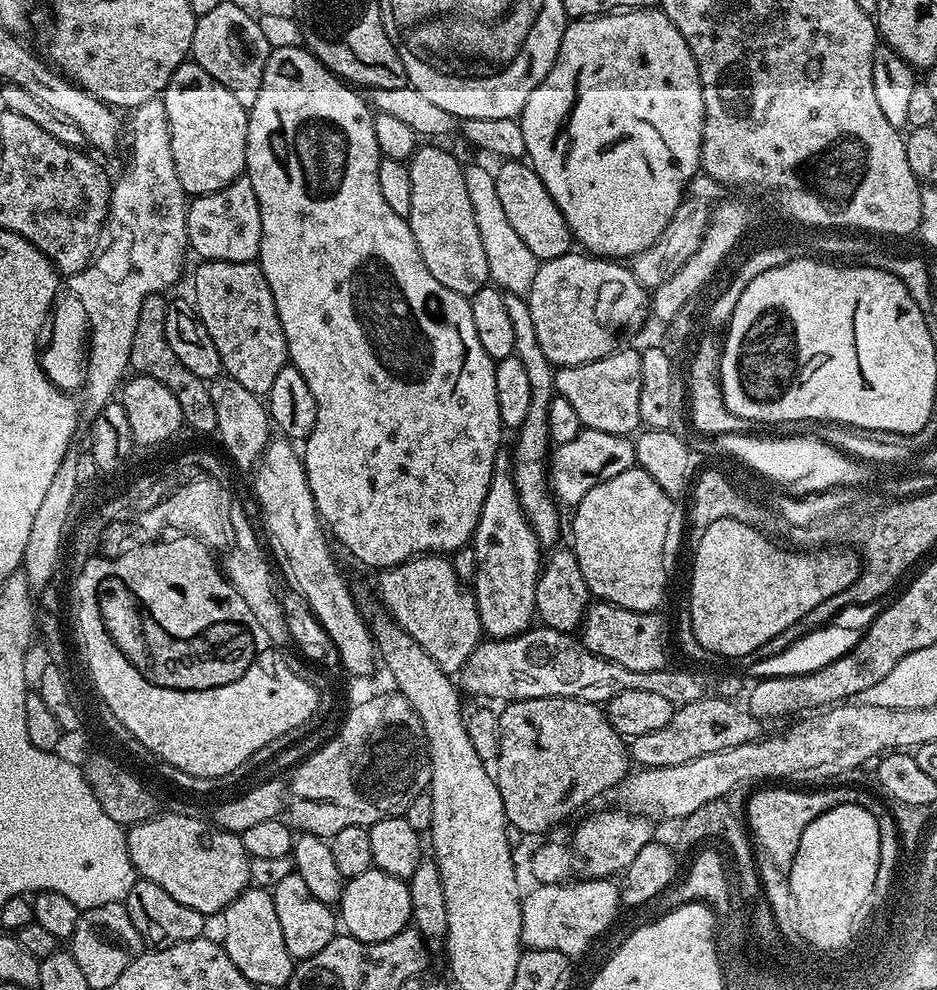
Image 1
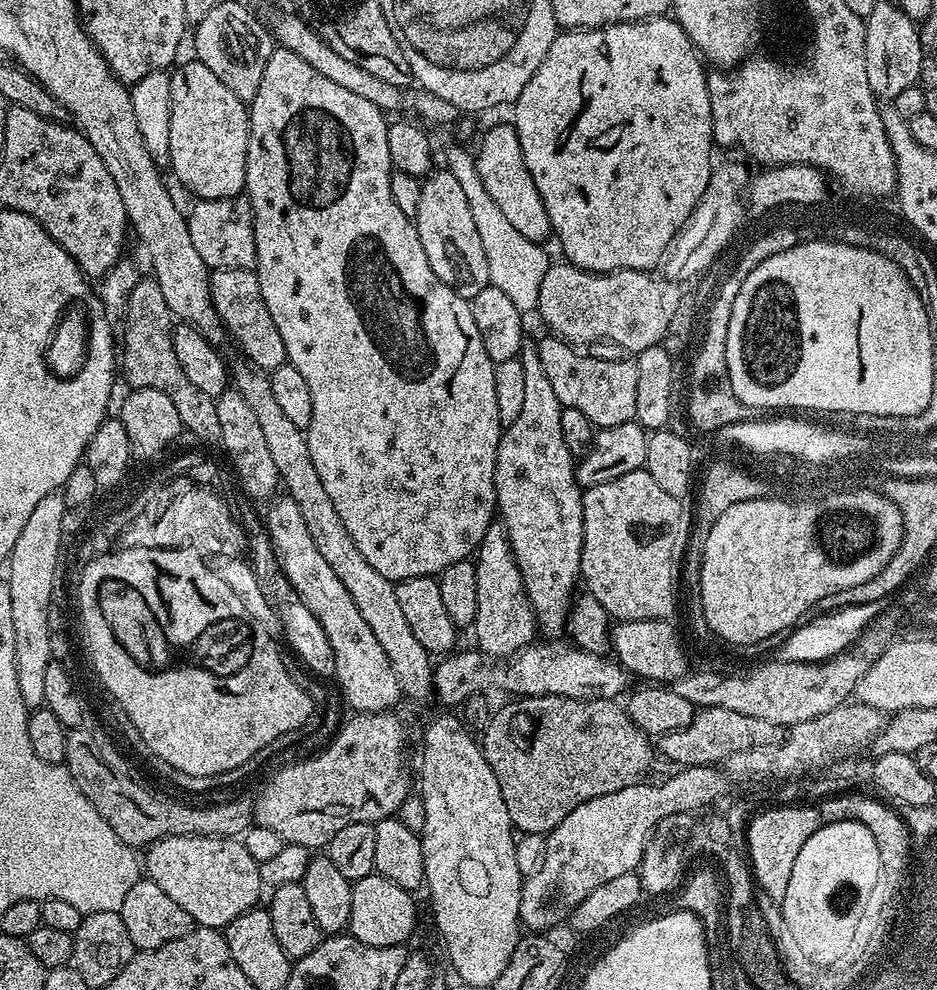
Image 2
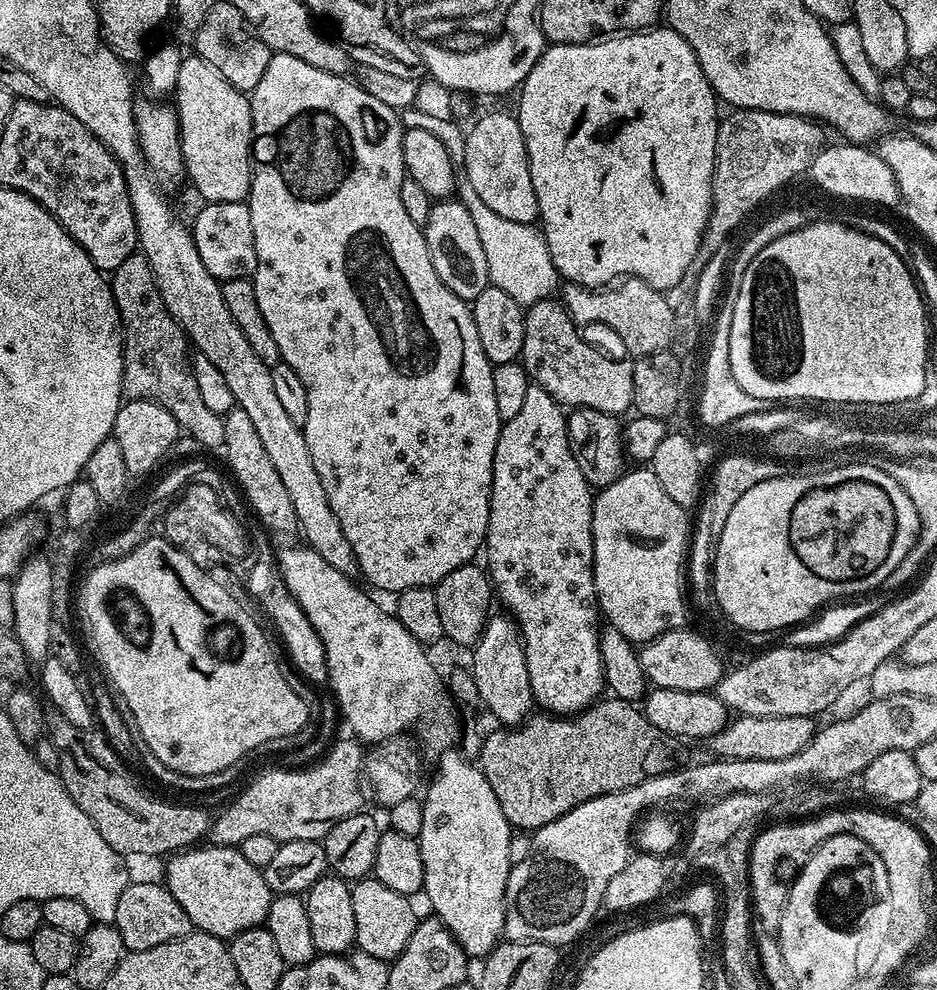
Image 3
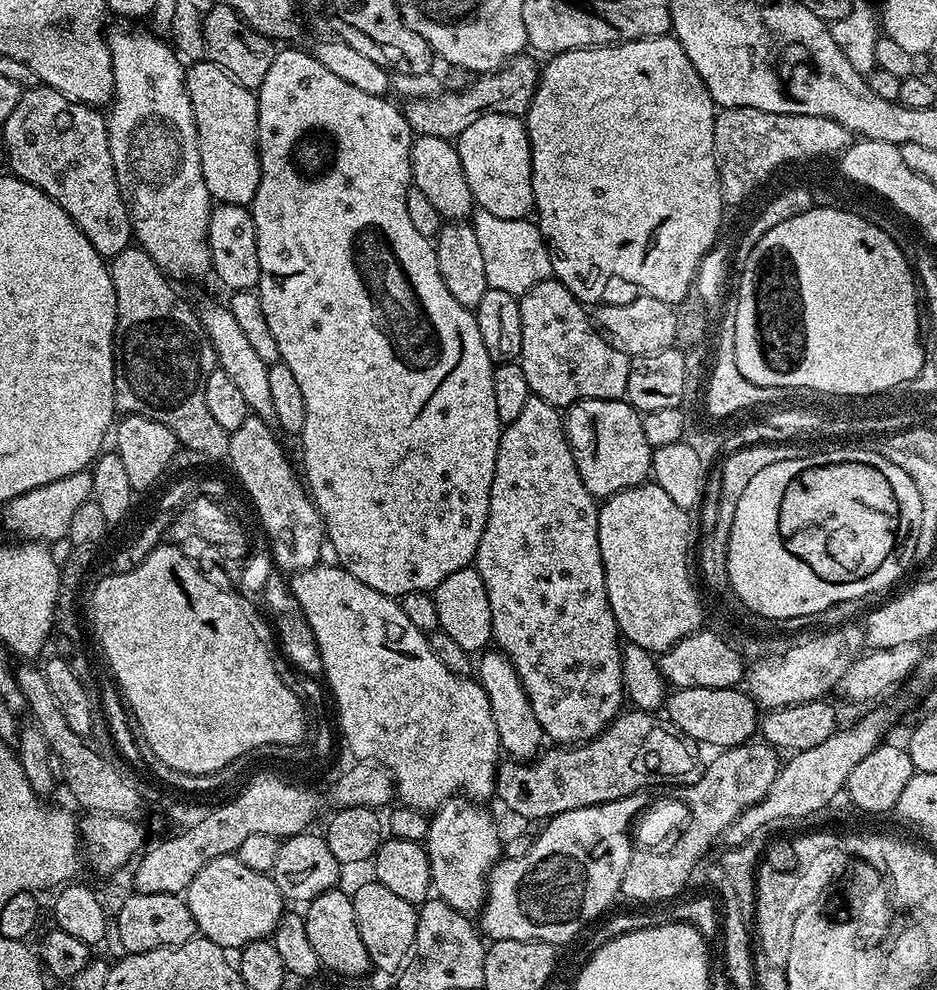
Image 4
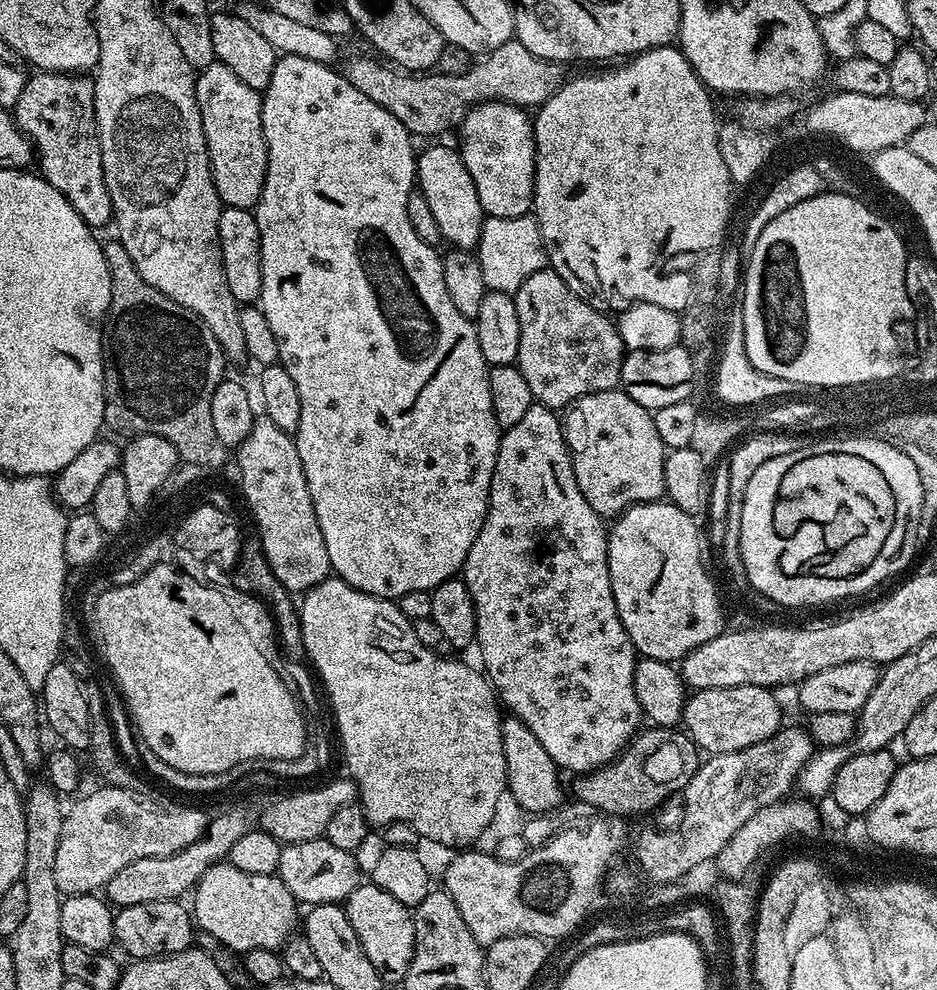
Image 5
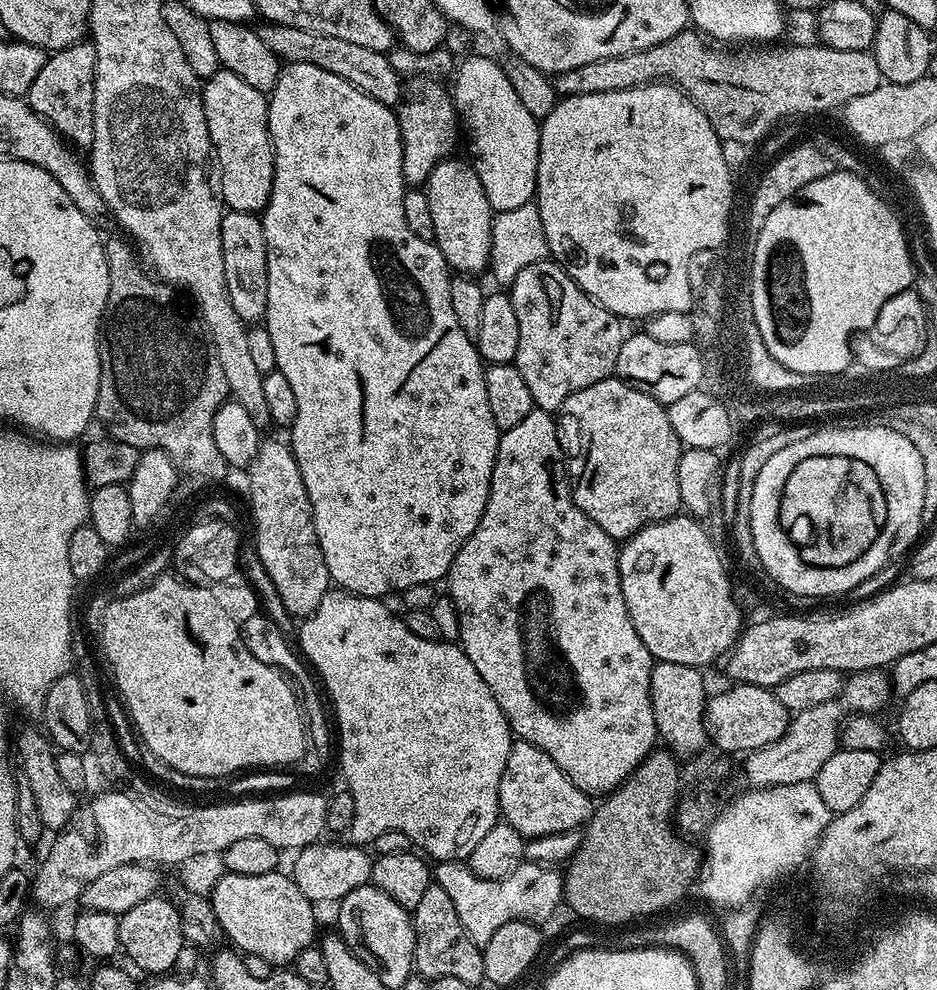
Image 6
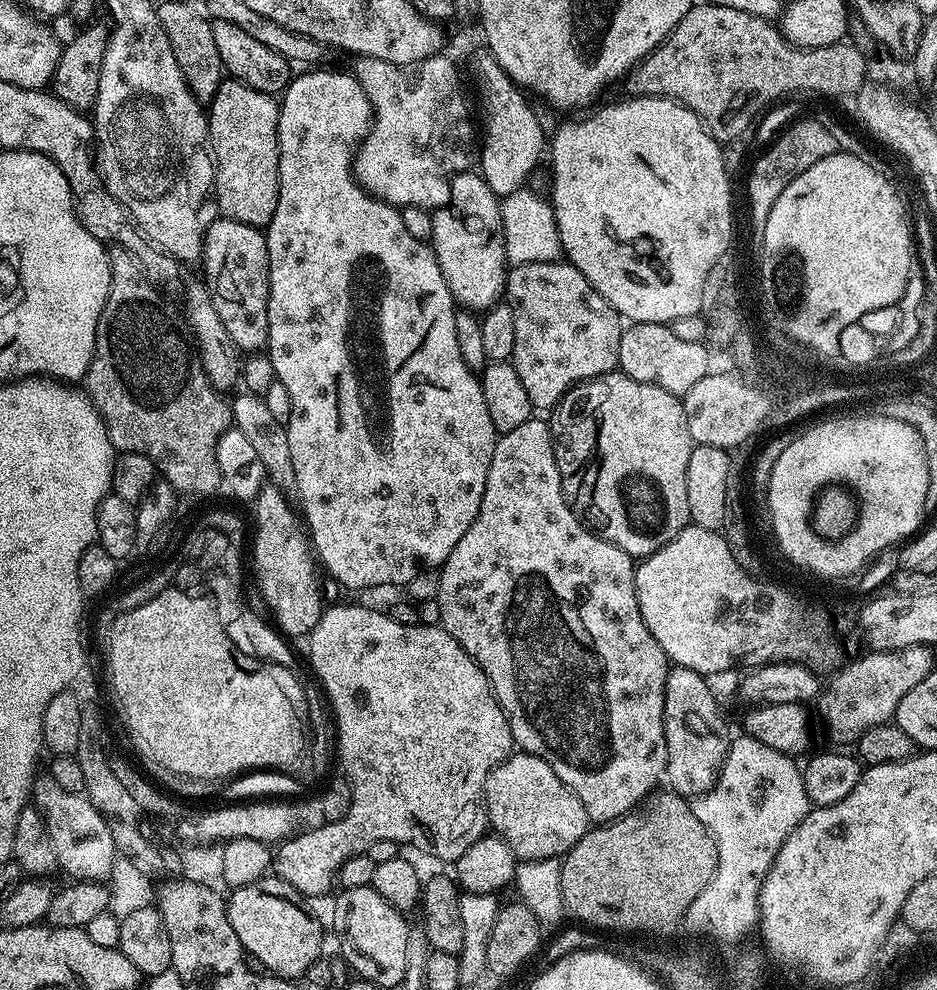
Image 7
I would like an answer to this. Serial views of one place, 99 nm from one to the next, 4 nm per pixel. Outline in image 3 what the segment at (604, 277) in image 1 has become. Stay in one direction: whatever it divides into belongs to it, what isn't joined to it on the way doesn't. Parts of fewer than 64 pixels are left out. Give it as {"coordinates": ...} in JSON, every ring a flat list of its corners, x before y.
{"coordinates":[[628,278,615,286,604,286,599,290,570,283,565,283,563,288,563,306,575,324,605,324,624,343,625,350,629,352,625,353,629,357,639,358,663,352,673,343,676,330,673,305,670,302,668,305,664,297,667,295,661,289,651,288,645,280]]}

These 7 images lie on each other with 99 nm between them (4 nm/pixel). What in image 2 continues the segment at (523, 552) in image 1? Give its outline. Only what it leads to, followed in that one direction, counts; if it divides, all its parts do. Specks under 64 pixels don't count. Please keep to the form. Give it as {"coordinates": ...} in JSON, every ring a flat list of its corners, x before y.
{"coordinates":[[494,522,486,530,484,541,474,553,474,563,478,574,478,614,474,625,475,647,485,657,496,662,504,662,521,652,537,639,536,612,530,606,518,562,512,553,504,526]]}

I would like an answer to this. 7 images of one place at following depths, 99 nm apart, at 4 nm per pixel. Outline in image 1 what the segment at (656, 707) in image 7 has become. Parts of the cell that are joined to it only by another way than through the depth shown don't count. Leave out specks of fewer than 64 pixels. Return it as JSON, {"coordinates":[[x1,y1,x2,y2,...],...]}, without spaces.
{"coordinates":[[513,292,505,295,506,311,510,314,510,322,514,326,515,356,526,366,526,374,530,381,530,411,526,414,526,422,515,433,516,449,511,449,512,477,518,490,518,498,522,502,522,510,530,522,541,545,552,546,560,536,560,512,558,501,552,495,550,487,550,441,548,438,548,411,556,390,556,368,542,354,542,346,538,342,538,333,534,330,534,321,530,315,527,299]]}

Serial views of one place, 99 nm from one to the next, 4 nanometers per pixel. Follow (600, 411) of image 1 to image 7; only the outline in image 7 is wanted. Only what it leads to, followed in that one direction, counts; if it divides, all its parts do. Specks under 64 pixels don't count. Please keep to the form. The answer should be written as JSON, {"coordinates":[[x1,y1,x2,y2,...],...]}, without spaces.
{"coordinates":[[555,260,515,265,506,276,506,300,514,310,514,350,510,363,518,370,522,386,526,386,533,409,555,409,568,389,613,371,619,365,622,317,582,278,574,265]]}

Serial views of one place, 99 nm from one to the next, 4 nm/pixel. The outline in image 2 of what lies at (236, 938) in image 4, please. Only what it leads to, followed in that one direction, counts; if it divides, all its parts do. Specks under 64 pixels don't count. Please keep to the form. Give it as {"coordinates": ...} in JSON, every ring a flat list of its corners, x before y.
{"coordinates":[[163,836,148,845,146,855,147,879,166,890,166,894,170,894,186,914,190,914,193,925,223,930,238,918,238,914,246,914,246,910,261,903,260,865,250,858,246,846,239,839,230,836]]}

